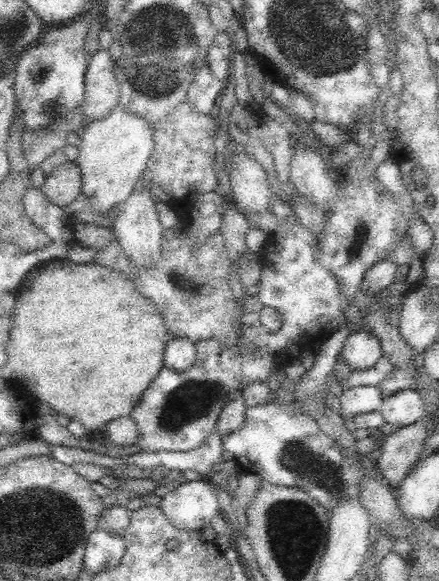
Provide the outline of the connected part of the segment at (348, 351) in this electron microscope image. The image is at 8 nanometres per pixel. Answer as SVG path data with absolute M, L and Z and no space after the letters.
M358 328L344 342L341 359L350 371L370 369L382 357L383 349L376 336L367 329Z

